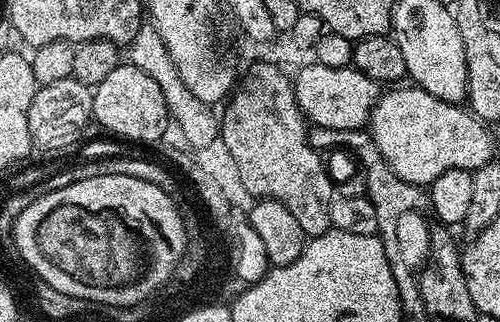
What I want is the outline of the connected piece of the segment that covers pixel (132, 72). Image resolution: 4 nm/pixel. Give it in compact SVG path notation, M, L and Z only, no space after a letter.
M122 63L103 79L92 90L93 92L93 116L94 122L106 129L106 134L117 139L124 139L129 143L137 141L157 141L165 133L165 128L171 125L169 104L159 91L159 83L151 79L151 75L143 75L139 67L128 63Z

